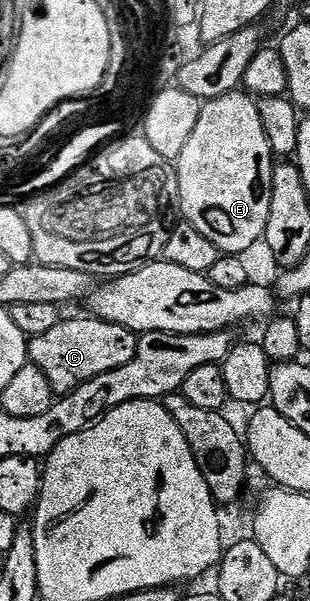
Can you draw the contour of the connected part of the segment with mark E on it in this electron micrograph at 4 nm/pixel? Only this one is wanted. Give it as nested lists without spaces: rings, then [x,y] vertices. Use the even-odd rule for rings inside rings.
[[[238,90],[222,96],[206,99],[201,106],[199,122],[195,122],[195,130],[191,138],[187,138],[187,146],[183,146],[183,154],[175,162],[177,174],[177,198],[180,211],[185,212],[184,219],[199,234],[205,235],[223,254],[245,254],[248,248],[262,243],[267,214],[271,214],[271,174],[275,157],[267,142],[267,134],[263,134],[263,122],[259,118],[257,100]]]

